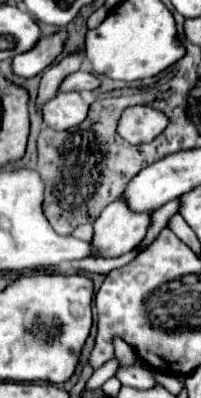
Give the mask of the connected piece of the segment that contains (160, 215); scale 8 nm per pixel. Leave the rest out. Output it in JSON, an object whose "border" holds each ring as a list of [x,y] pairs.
{"border":[[[174,199],[163,207],[155,210],[151,215],[151,224],[147,234],[137,248],[151,244],[159,235],[161,230],[167,226],[169,219],[179,210],[179,199]]]}

